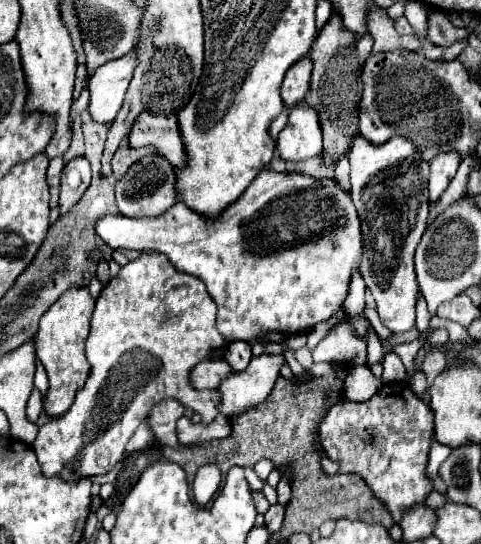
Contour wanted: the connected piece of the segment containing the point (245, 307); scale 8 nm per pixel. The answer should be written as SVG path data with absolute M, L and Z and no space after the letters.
M265 168L237 202L227 206L217 218L195 214L183 200L157 218L131 220L121 214L105 216L97 222L99 238L113 250L153 250L169 258L179 270L203 280L209 296L217 304L217 330L225 342L243 340L255 344L265 332L303 334L319 322L329 320L343 308L353 272L359 272L363 256L361 222L351 202L351 194L335 178L313 178L301 172L275 172Z

